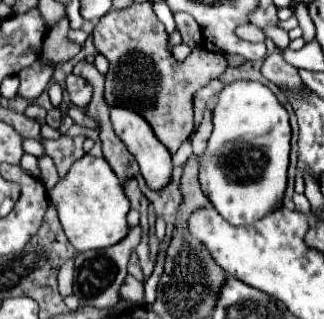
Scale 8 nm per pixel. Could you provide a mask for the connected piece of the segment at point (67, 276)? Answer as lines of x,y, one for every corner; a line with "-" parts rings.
73,261
65,263
65,267
61,267
59,271
59,291
63,297
71,295
71,285
73,285

